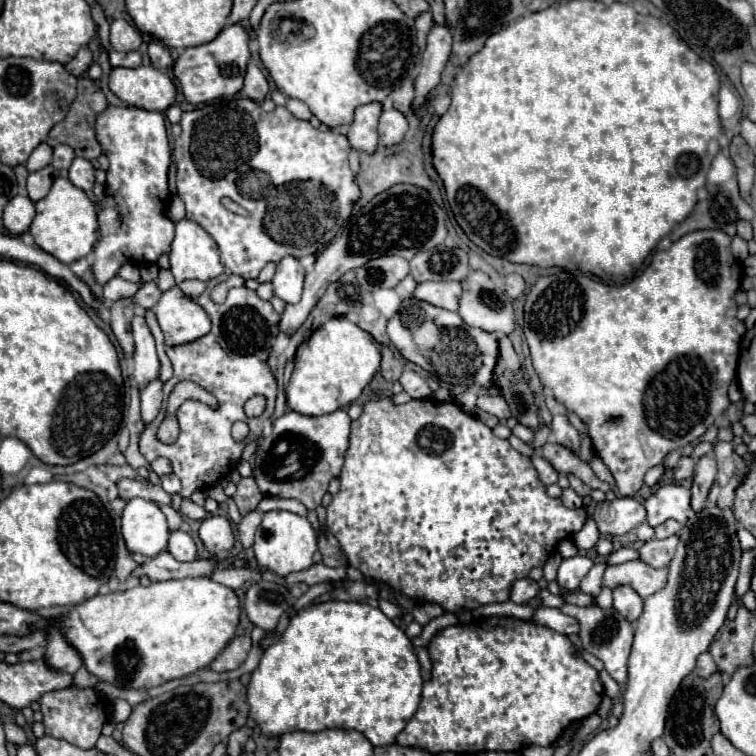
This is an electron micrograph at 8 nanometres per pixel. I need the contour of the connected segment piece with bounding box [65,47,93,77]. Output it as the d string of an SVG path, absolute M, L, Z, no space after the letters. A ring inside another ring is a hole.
M83 47L83 49L77 51L77 55L73 57L73 61L69 61L69 63L65 65L65 69L67 69L71 75L79 77L79 75L83 75L83 73L89 69L91 61L93 61L93 59L91 59L91 51L89 51L89 47Z

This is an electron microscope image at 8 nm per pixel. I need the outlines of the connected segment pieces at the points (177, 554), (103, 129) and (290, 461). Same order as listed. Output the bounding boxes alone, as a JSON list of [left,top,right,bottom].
[[167,531,197,561],[93,105,175,285],[255,409,351,509]]

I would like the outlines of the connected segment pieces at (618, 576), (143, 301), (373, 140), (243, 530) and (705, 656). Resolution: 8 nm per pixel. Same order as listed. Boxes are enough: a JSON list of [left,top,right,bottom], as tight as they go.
[[603,561,667,599],[135,281,163,309],[347,101,381,153],[239,509,261,547],[695,653,717,677]]

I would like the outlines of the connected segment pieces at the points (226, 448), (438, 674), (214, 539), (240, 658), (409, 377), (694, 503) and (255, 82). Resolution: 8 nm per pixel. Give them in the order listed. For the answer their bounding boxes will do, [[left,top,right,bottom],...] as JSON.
[[139,275,279,497],[397,617,605,755],[199,515,235,555],[211,635,253,673],[399,371,431,399],[691,455,717,513],[243,65,269,103]]

